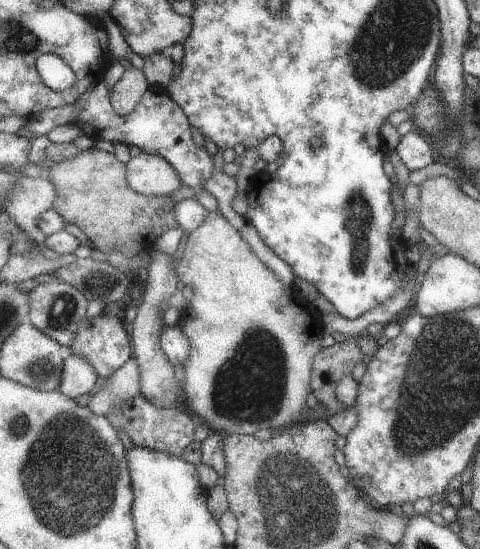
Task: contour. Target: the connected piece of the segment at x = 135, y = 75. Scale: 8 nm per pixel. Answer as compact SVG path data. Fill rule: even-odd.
M137 68L125 70L110 93L113 109L122 116L133 113L150 86L143 70Z

